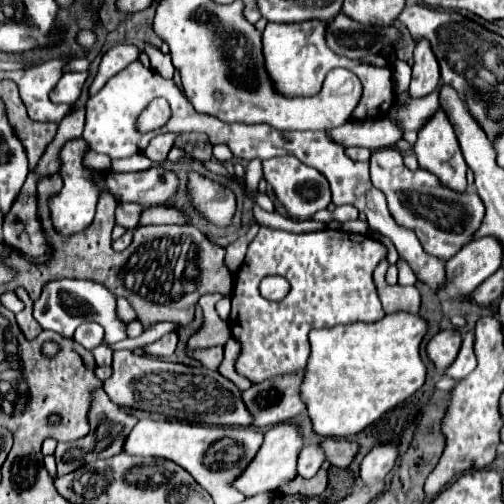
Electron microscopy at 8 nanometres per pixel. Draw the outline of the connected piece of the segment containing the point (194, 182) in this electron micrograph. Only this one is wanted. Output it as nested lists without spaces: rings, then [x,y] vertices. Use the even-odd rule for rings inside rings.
[[[189,173],[189,193],[195,209],[215,225],[229,225],[235,213],[235,195],[231,189],[199,175]]]

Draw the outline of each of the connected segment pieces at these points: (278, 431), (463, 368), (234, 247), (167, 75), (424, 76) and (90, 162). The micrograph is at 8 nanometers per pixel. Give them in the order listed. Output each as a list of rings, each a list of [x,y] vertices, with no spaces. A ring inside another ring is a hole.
[[[281,423],[281,425],[271,427],[265,433],[265,441],[263,441],[257,457],[251,461],[251,465],[245,469],[245,473],[233,485],[243,495],[251,497],[251,495],[257,495],[263,491],[277,491],[279,487],[291,483],[297,477],[297,457],[299,457],[299,451],[303,447],[303,441],[305,441],[305,437],[297,425]]]
[[[467,331],[463,335],[463,345],[461,345],[461,351],[459,351],[459,357],[455,359],[455,363],[445,371],[447,377],[453,377],[453,379],[463,379],[467,377],[475,367],[477,367],[477,357],[475,357],[475,351],[473,351],[473,331]]]
[[[253,223],[247,233],[243,233],[243,235],[237,237],[231,245],[227,245],[227,267],[229,267],[229,271],[235,273],[235,271],[243,265],[247,247],[249,247],[249,243],[255,239],[255,235],[257,235],[259,229],[260,226],[257,225],[257,223]]]
[[[145,43],[144,51],[149,55],[149,59],[151,59],[151,67],[153,67],[163,79],[173,79],[175,67],[173,67],[173,63],[171,63],[169,53],[163,54],[159,49],[155,49],[153,45],[149,45],[149,43]]]
[[[421,39],[415,47],[415,67],[413,67],[409,93],[413,97],[425,97],[437,87],[439,79],[441,79],[441,73],[439,73],[439,63],[433,55],[433,49],[429,41]]]
[[[87,151],[83,157],[83,165],[87,169],[109,169],[111,167],[111,159],[107,155],[99,155],[95,151]]]

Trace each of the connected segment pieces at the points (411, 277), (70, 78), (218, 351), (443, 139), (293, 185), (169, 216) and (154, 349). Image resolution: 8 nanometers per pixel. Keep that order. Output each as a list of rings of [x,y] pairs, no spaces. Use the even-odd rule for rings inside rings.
[[[403,259],[397,261],[397,269],[399,269],[399,285],[415,285],[417,277],[413,273],[413,269],[409,267],[409,263],[405,263]]]
[[[87,71],[85,73],[65,73],[61,77],[61,81],[57,83],[57,87],[51,91],[51,101],[73,105],[81,95],[81,89],[83,89],[87,77],[89,77]]]
[[[215,347],[215,349],[201,349],[201,351],[189,351],[187,349],[187,355],[201,361],[201,365],[207,365],[209,369],[217,369],[219,363],[223,361],[223,347]]]
[[[439,107],[429,119],[427,123],[419,129],[419,139],[415,143],[415,155],[419,159],[419,165],[427,171],[431,171],[433,175],[441,177],[441,183],[453,191],[467,191],[467,181],[465,181],[465,173],[467,173],[467,163],[461,155],[459,149],[459,141],[455,137],[455,131],[447,119],[447,111],[443,107]]]
[[[273,157],[263,161],[263,175],[267,179],[267,183],[273,187],[277,199],[285,205],[285,209],[299,219],[307,219],[309,215],[327,209],[327,205],[331,203],[331,189],[327,179],[313,167],[301,163],[297,157]]]
[[[149,207],[143,211],[141,215],[141,225],[151,225],[151,223],[177,223],[177,225],[185,225],[187,217],[183,215],[183,211],[175,209],[175,207]]]
[[[169,333],[169,335],[163,335],[161,339],[157,339],[155,343],[143,345],[141,349],[145,355],[151,355],[151,357],[171,357],[177,349],[177,343],[179,343],[179,337],[175,333]]]

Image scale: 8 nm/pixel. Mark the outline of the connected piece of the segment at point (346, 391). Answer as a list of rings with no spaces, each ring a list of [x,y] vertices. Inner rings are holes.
[[[397,311],[373,323],[311,331],[311,357],[303,375],[301,395],[313,429],[323,437],[357,435],[419,391],[427,377],[427,365],[421,357],[421,341],[427,329],[429,325],[423,317]]]

